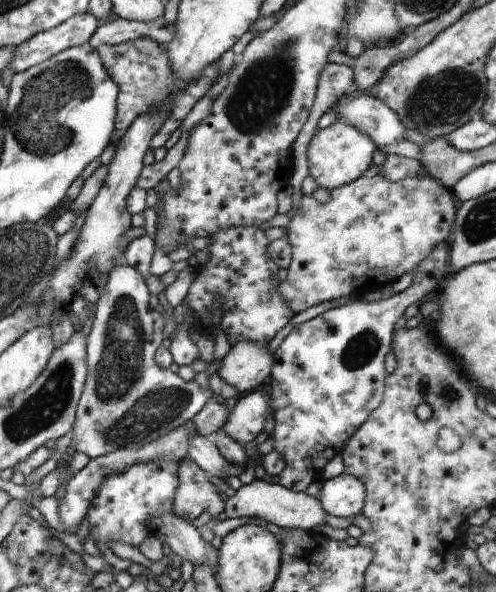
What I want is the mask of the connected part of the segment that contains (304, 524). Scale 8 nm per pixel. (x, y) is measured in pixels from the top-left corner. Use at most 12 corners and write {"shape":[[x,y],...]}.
{"shape":[[248,477],[225,493],[227,518],[317,532],[317,498]]}

